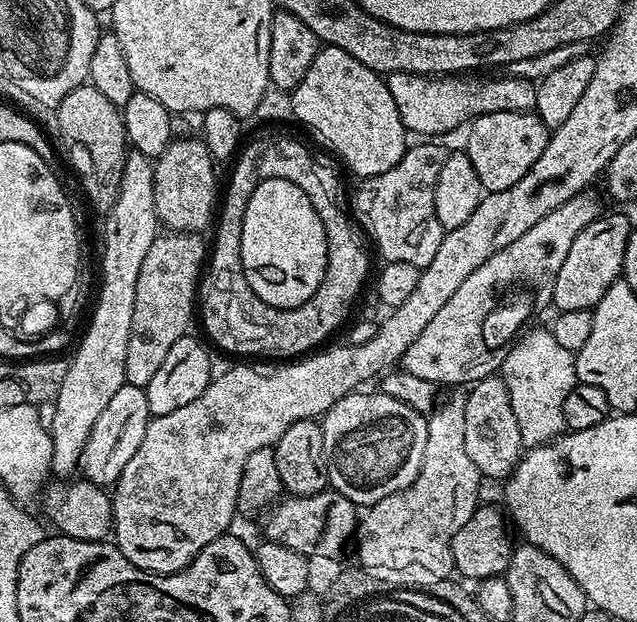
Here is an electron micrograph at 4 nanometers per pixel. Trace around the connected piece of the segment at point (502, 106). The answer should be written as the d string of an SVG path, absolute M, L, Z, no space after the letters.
M389 72L386 79L388 89L394 98L394 106L398 106L398 114L402 118L405 129L409 133L417 132L420 138L440 138L443 132L452 132L459 124L467 125L478 116L491 112L530 112L536 107L536 84L522 77L496 74L493 80L474 80L455 76L419 76L409 72Z

